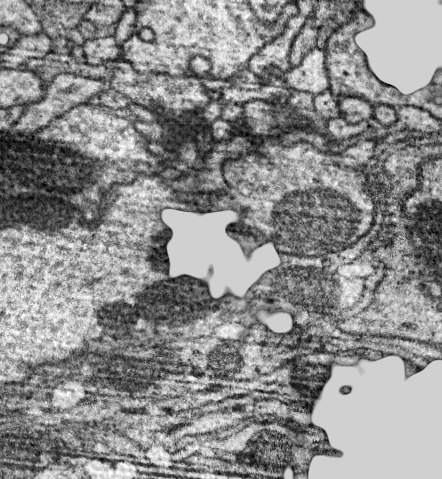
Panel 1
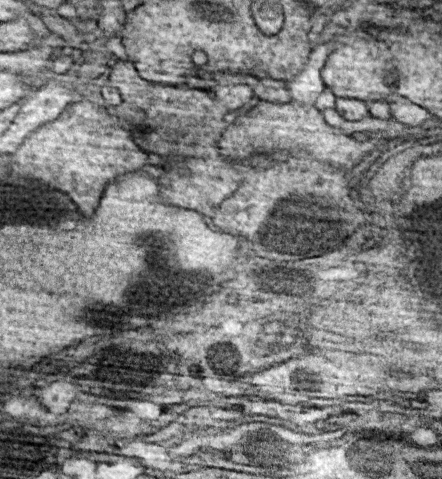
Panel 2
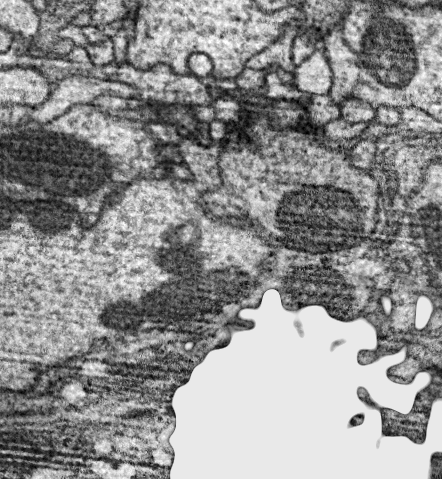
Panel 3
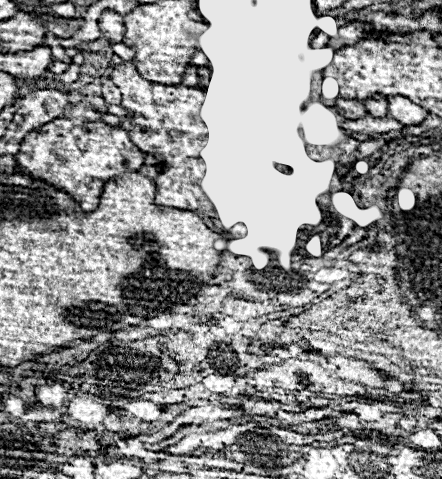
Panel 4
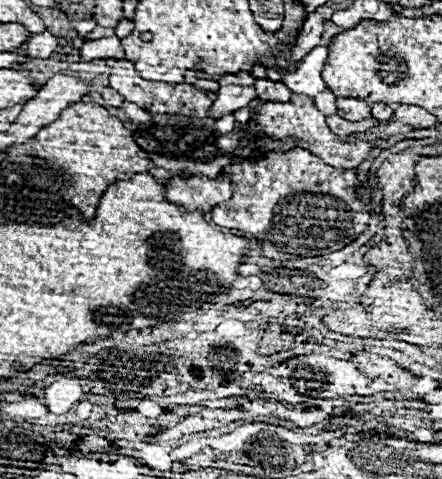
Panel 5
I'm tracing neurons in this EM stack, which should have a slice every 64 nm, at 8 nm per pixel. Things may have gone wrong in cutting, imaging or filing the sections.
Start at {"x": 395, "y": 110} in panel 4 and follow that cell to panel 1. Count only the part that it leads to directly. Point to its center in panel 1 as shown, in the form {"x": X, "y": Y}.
{"x": 418, "y": 120}

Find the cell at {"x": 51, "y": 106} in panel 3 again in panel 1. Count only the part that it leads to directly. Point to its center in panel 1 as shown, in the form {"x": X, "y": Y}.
{"x": 65, "y": 91}

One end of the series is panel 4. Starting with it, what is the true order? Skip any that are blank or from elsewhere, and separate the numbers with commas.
4, 2, 5, 1, 3

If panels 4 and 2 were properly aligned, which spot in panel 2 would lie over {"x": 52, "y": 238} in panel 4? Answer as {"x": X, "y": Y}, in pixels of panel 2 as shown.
{"x": 52, "y": 238}

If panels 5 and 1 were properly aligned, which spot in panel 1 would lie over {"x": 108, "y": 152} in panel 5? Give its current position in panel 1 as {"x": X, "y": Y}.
{"x": 108, "y": 152}

